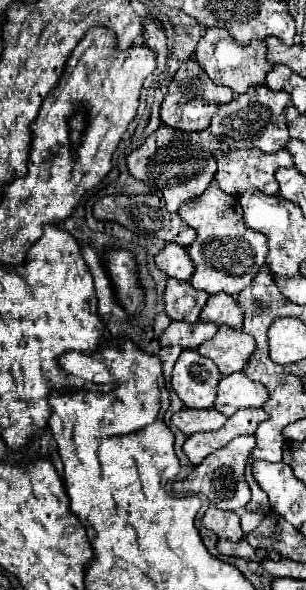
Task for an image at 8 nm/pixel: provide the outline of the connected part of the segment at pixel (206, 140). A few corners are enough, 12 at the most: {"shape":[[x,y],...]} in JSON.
{"shape":[[160,125],[126,157],[166,209],[202,195],[216,175],[208,129]]}

